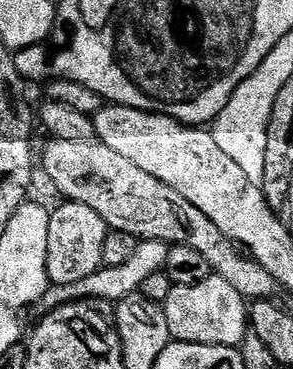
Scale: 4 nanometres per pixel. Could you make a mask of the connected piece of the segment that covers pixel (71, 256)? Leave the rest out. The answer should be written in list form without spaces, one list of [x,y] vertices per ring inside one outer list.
[[[61,201],[58,204],[57,208],[55,206],[52,208],[47,229],[47,273],[50,284],[66,287],[75,281],[83,281],[83,277],[91,277],[91,273],[95,273],[102,267],[103,241],[107,228],[103,217],[99,217],[99,213],[95,213],[95,209],[87,209],[87,205],[68,201]]]

